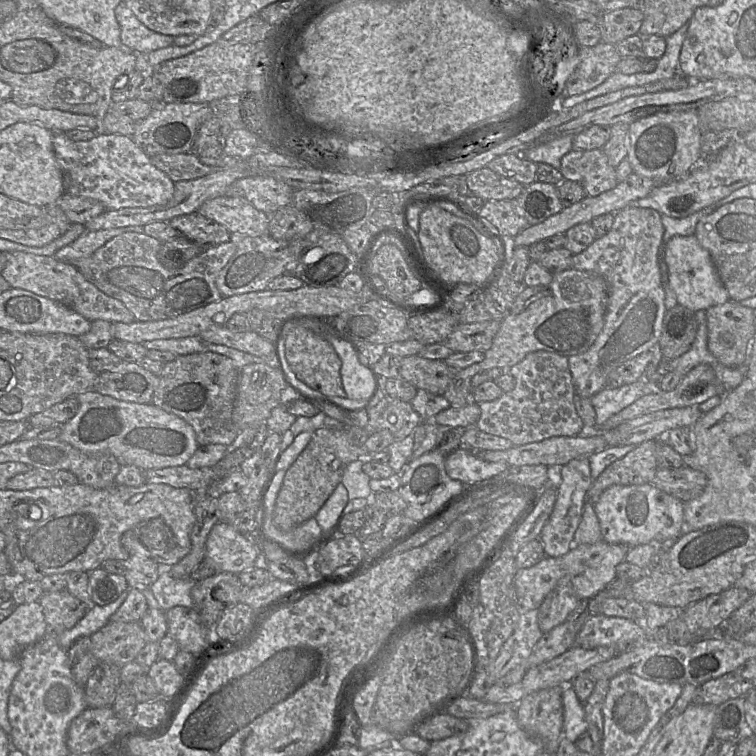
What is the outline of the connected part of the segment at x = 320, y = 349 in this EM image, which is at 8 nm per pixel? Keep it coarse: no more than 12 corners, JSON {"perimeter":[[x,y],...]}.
{"perimeter":[[304,325],[287,328],[286,359],[300,381],[346,397],[341,359]]}

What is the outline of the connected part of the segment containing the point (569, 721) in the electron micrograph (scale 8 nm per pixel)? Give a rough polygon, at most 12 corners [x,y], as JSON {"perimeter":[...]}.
{"perimeter":[[571,684],[563,686],[563,737],[588,730],[585,708]]}

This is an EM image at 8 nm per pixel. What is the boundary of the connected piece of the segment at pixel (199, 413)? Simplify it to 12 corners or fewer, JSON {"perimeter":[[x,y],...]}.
{"perimeter":[[211,350],[178,355],[151,403],[229,446],[239,370]]}

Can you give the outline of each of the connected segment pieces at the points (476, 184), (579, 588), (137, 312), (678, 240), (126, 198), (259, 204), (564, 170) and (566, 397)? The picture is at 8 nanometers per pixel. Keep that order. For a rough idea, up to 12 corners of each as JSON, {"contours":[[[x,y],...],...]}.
{"contours":[[[488,167],[466,175],[468,191],[515,200],[525,186]],[[572,546],[517,569],[519,613],[539,609],[563,577],[580,601],[617,578],[632,547]],[[113,237],[73,263],[137,321],[223,298],[216,286],[236,237],[177,271],[162,242]],[[695,235],[665,245],[679,305],[697,312],[730,300]],[[53,133],[65,194],[151,207],[175,182],[132,137]],[[270,176],[235,180],[225,196],[244,197],[272,215],[294,189]],[[603,149],[571,150],[564,179],[593,197],[619,183]],[[530,352],[479,403],[514,446],[580,433],[568,357]]]}

